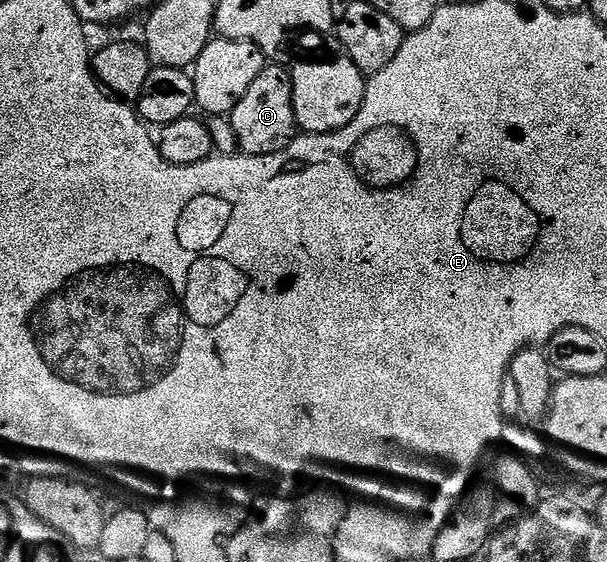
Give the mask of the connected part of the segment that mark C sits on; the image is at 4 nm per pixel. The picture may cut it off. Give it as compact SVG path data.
M267 65L262 68L260 77L248 85L248 93L231 109L229 121L236 133L238 151L244 155L267 155L284 149L292 142L299 130L296 109L292 101L292 77L284 66Z

